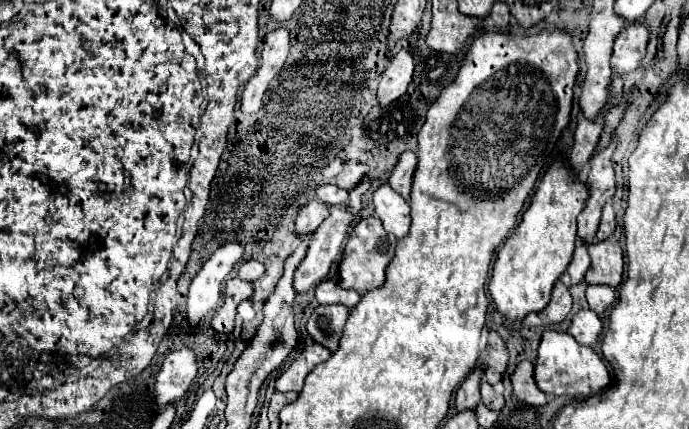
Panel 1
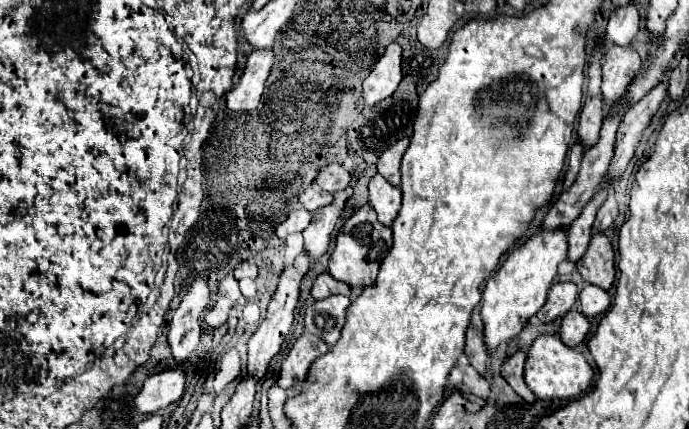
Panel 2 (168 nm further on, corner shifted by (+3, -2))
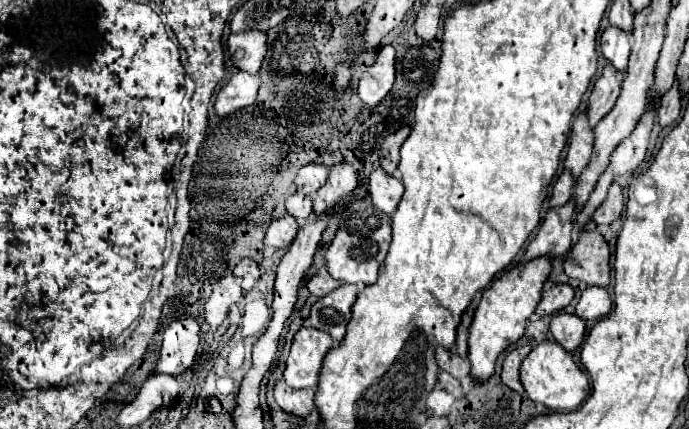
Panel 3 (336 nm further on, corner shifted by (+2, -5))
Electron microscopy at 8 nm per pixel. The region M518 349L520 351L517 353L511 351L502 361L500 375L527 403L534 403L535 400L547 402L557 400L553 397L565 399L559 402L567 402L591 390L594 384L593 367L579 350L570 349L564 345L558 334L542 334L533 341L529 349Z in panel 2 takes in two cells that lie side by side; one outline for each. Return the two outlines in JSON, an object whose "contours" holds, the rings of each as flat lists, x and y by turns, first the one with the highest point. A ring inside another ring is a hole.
{"contours":[[[558,334,538,336,525,352,524,380,537,400,551,402,557,400,553,397,559,397,565,399,559,402,567,402,591,390,594,384,593,367,579,350,564,345]],[[522,348,520,351,513,353,511,351,509,356,502,361,500,367,500,375,507,381,507,384,513,388,513,391,520,395,527,403,534,403,537,400,531,389,527,387,524,380,524,367,526,361,526,352]]]}

